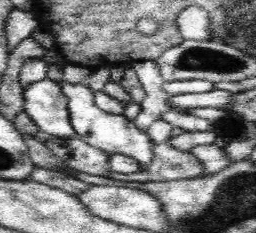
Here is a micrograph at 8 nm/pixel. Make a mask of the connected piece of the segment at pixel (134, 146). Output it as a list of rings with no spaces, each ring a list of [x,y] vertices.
[[[62,84],[63,94],[68,98],[68,111],[71,124],[77,131],[78,138],[86,144],[104,150],[111,154],[124,154],[136,158],[140,170],[145,170],[154,157],[153,147],[155,143],[149,139],[147,132],[143,132],[132,120],[125,115],[109,114],[95,105],[94,92],[89,87],[78,84]]]

